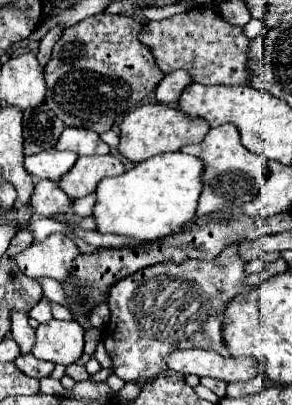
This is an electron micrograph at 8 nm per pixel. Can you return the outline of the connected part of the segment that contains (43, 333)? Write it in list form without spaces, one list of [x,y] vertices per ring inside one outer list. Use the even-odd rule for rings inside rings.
[[[52,319],[36,329],[36,343],[32,347],[36,359],[70,365],[84,353],[84,329],[76,321]]]

